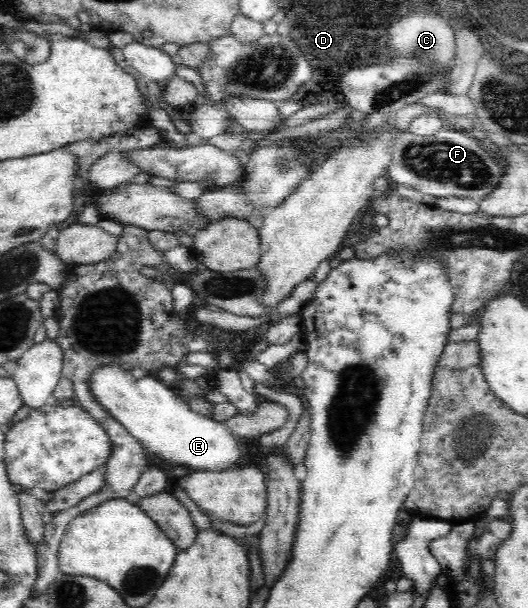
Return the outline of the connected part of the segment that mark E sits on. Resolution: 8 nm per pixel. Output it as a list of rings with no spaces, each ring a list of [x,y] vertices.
[[[106,364],[106,366],[96,368],[90,374],[89,387],[95,400],[106,408],[120,424],[123,424],[134,439],[138,440],[143,447],[147,447],[154,456],[166,460],[168,464],[191,468],[192,471],[221,471],[238,466],[236,464],[240,459],[240,448],[225,423],[192,411],[188,402],[178,395],[170,382],[164,386],[164,381],[158,381],[152,376],[134,378],[130,372],[126,372],[120,366]]]

